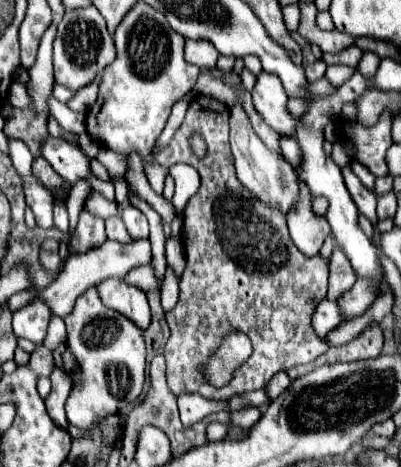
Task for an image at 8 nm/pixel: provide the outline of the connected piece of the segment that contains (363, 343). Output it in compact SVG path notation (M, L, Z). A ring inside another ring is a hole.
M370 323L358 337L354 337L350 343L342 347L330 347L326 353L322 353L316 361L308 365L298 365L288 370L290 379L296 379L314 371L316 367L324 363L336 363L336 361L358 361L358 359L374 359L382 351L382 329L378 323Z

